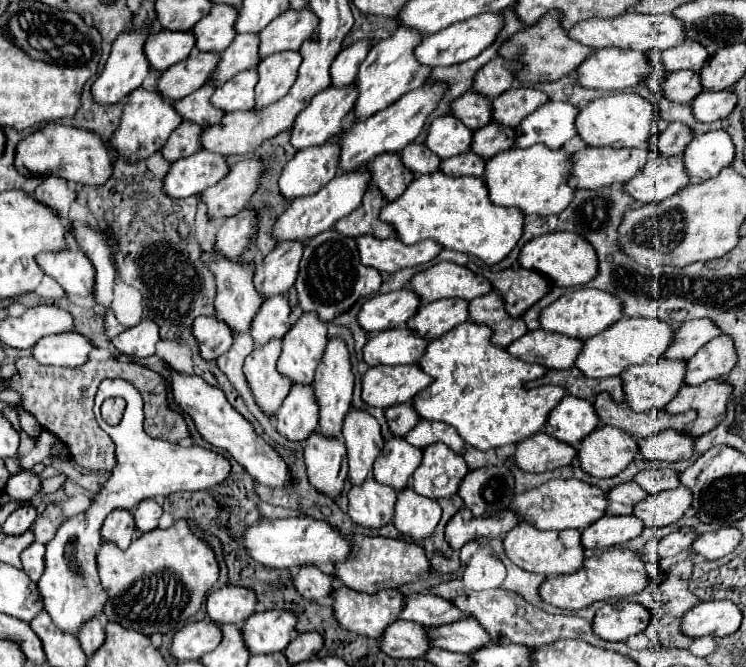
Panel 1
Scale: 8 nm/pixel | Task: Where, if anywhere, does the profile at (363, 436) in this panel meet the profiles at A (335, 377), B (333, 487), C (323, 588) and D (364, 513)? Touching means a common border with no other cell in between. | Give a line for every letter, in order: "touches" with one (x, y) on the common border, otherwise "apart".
A: touches (343, 421)
B: touches (346, 458)
C: apart
D: touches (360, 484)

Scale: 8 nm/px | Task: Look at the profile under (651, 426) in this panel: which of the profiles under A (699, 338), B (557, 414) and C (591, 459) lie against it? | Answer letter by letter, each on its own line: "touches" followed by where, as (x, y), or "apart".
A: apart
B: touches (596, 413)
C: touches (620, 429)

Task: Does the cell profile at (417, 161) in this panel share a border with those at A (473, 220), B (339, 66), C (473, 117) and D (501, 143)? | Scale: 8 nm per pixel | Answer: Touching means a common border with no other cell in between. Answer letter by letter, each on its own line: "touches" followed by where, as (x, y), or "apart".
A: touches (426, 173)
B: apart
C: apart
D: apart

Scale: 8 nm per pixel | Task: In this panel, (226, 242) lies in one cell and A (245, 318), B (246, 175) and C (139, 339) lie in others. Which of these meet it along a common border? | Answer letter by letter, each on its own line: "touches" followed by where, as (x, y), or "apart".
A: touches (224, 256)
B: touches (234, 214)
C: apart

